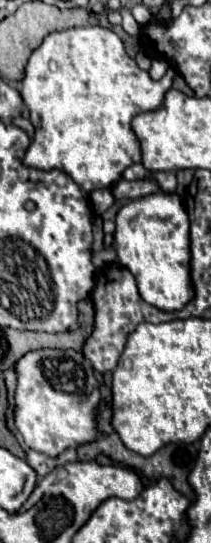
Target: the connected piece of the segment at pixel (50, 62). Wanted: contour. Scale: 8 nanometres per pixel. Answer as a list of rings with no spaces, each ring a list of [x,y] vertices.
[[[101,25],[49,33],[31,53],[21,81],[21,97],[31,113],[29,121],[35,127],[35,137],[23,157],[23,165],[45,171],[63,169],[87,193],[109,187],[121,177],[125,167],[141,163],[141,151],[131,129],[131,119],[143,111],[159,109],[175,75],[177,71],[169,67],[161,81],[153,81],[149,73],[139,69],[135,59],[127,55],[123,41],[111,29]]]

